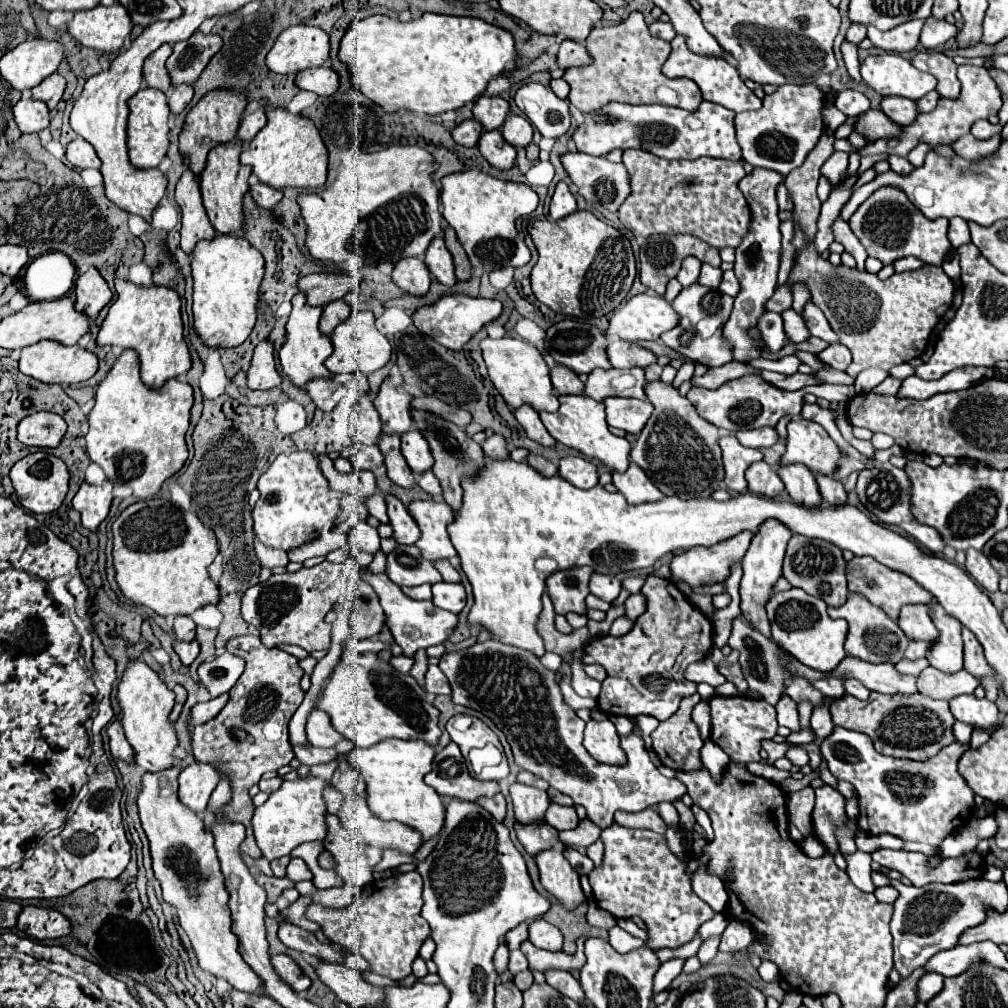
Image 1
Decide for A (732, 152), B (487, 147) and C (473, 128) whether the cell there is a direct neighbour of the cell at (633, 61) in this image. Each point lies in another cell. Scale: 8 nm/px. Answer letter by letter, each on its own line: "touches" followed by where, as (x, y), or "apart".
A: touches (645, 103)
B: apart
C: apart

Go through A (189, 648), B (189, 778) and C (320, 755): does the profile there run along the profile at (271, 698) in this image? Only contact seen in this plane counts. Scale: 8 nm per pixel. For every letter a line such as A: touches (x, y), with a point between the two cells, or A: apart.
A: apart
B: touches (209, 764)
C: touches (292, 751)

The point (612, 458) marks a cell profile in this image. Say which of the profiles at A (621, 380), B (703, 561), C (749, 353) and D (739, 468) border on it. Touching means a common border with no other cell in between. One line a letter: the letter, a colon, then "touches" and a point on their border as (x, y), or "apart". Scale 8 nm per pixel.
A: touches (592, 398)
B: apart
C: apart
D: apart

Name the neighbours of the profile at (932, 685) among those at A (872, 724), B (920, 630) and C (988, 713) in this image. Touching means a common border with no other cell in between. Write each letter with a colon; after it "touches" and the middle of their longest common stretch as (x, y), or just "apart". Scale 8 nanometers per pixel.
A: touches (932, 698)
B: apart
C: touches (959, 694)

